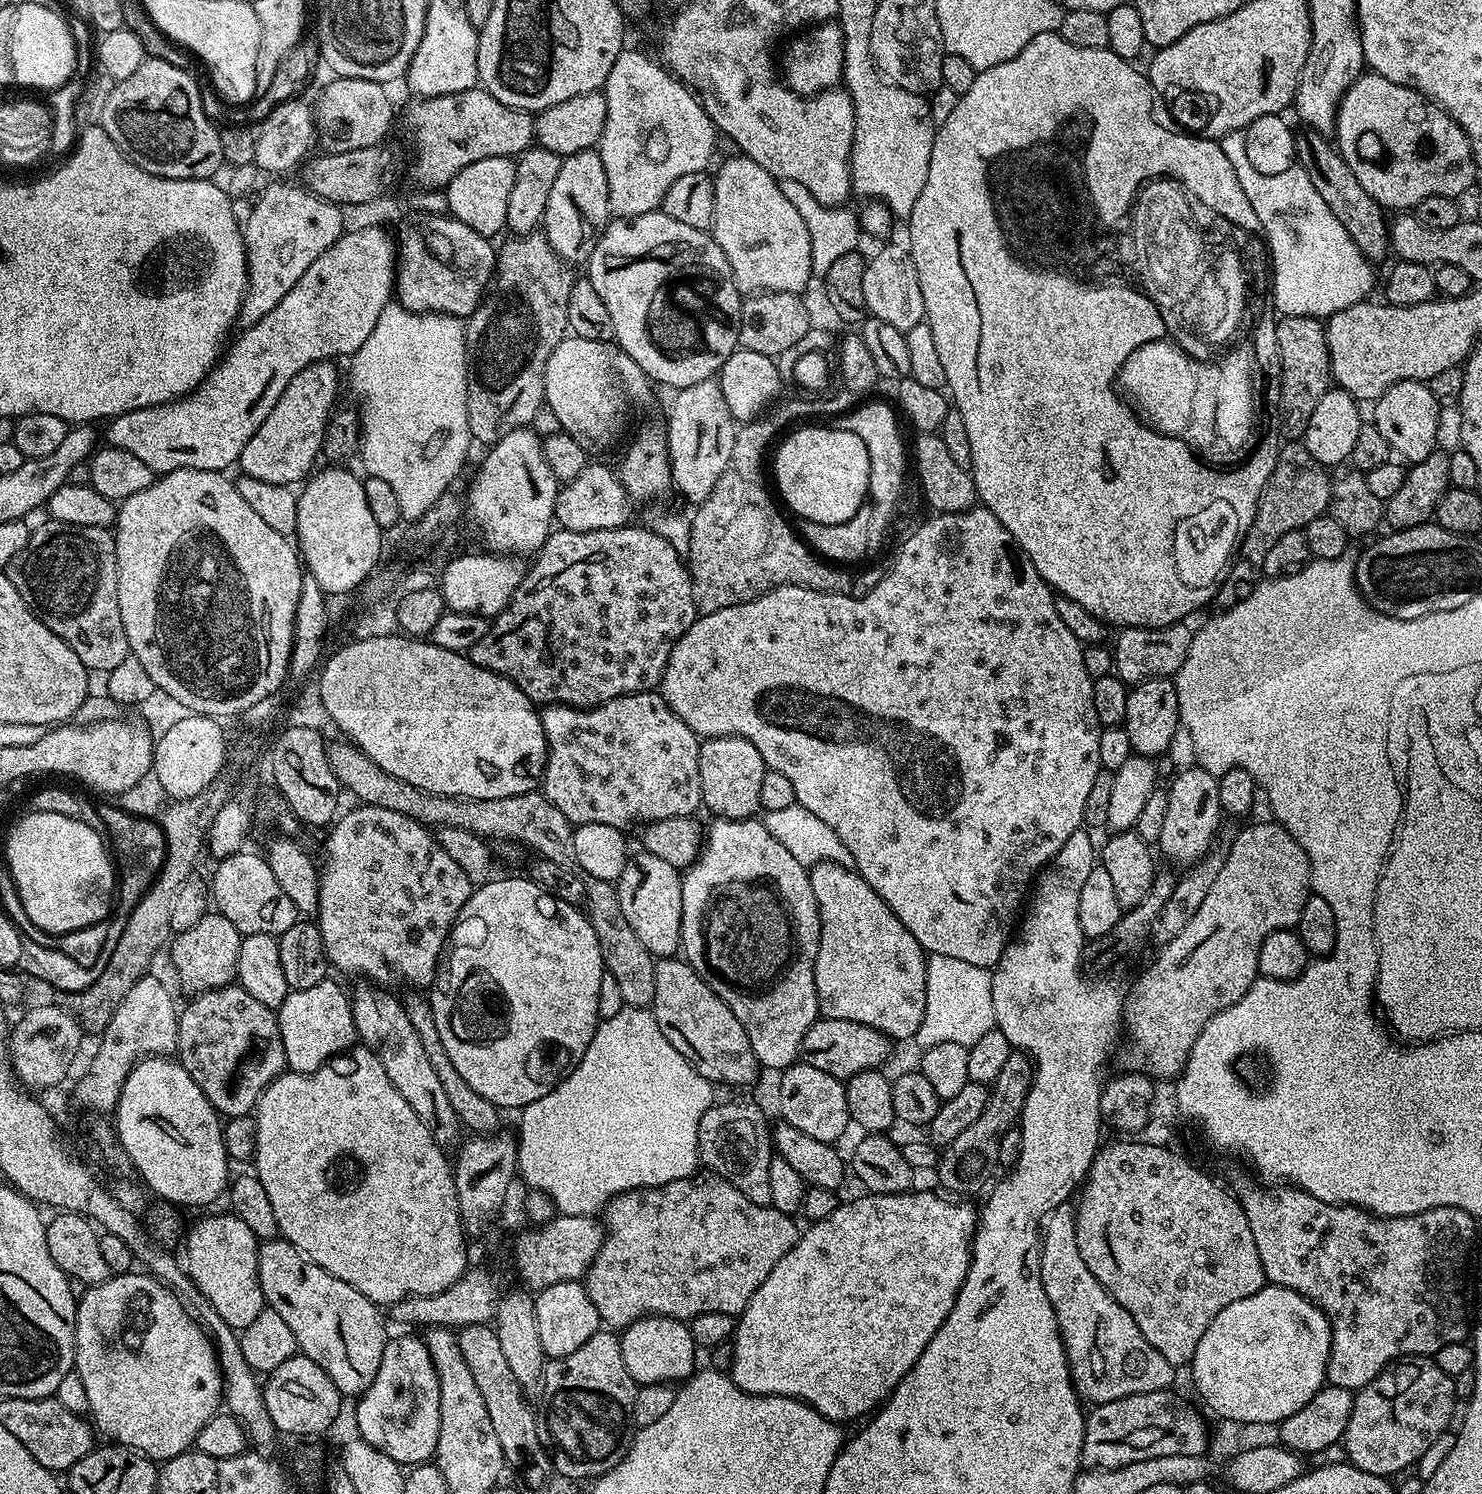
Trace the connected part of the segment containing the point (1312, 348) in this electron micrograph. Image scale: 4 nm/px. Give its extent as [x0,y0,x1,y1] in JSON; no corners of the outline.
[1276,316,1332,438]

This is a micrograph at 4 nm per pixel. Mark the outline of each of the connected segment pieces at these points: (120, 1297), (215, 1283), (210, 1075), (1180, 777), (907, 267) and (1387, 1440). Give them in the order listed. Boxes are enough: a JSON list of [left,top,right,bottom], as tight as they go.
[[74,1271,224,1462],[182,1212,266,1330],[178,986,285,1117],[1158,767,1222,866],[862,244,925,333],[1342,1356,1456,1478]]

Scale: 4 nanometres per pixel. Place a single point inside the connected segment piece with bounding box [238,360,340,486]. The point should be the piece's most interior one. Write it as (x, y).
(284, 449)

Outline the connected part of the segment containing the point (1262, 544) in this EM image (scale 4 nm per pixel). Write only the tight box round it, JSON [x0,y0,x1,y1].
[1215,443,1332,609]

